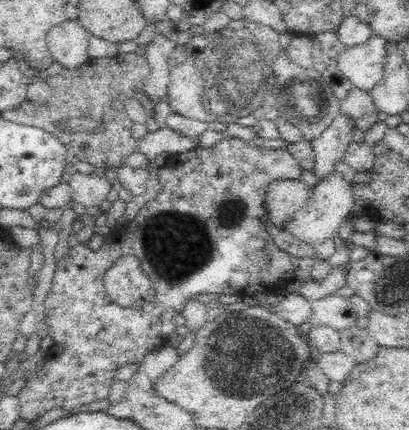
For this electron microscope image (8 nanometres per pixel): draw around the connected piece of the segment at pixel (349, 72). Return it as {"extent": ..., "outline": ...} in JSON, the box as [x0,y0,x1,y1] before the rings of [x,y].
{"extent":[338,34,387,92],"outline":[[[372,34],[365,42],[346,48],[338,57],[338,69],[348,78],[353,87],[370,92],[383,77],[384,63],[386,63],[387,39],[381,35]]]}

